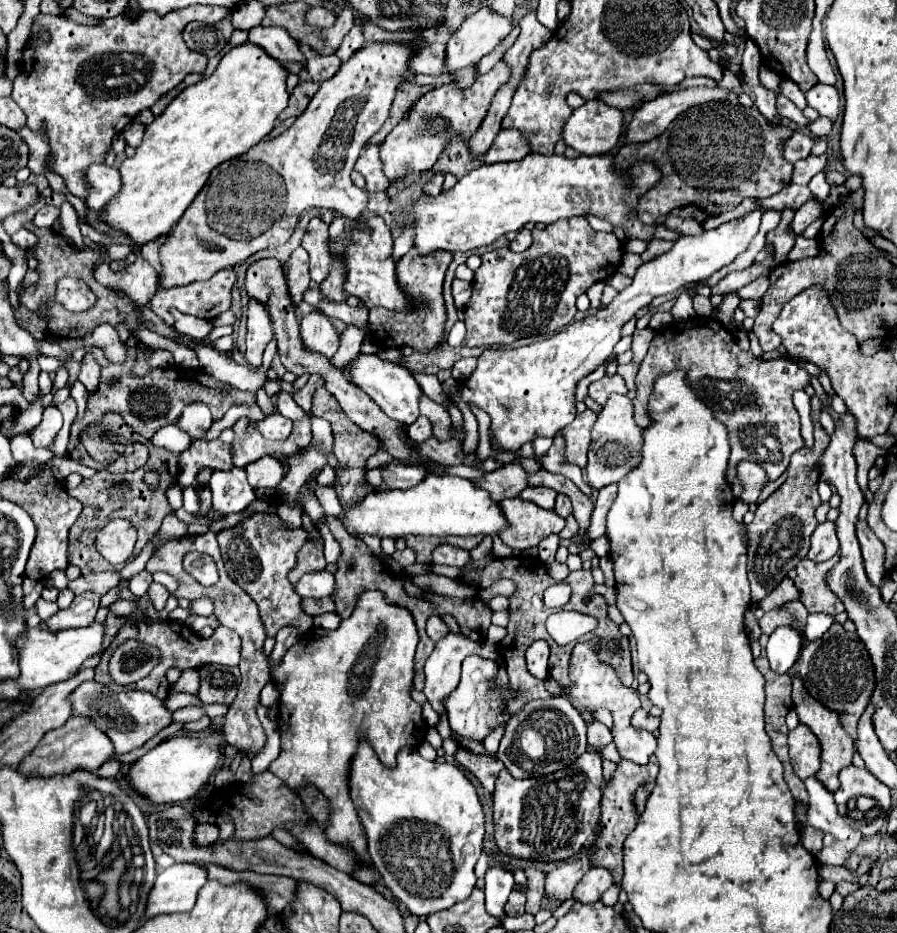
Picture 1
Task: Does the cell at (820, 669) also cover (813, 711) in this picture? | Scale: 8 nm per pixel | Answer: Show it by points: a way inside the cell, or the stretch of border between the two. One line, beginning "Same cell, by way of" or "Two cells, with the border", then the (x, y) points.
Two cells, with the border (792, 677), (799, 677), (805, 685), (807, 692), (812, 697), (815, 697), (815, 700), (820, 701), (828, 709), (837, 711), (841, 726), (854, 739)

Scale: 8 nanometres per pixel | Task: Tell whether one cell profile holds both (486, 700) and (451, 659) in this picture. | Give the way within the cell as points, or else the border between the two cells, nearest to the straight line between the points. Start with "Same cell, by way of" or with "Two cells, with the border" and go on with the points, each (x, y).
Two cells, with the border (447, 697), (450, 696), (451, 692), (454, 692), (454, 689), (458, 689), (462, 663), (464, 663), (467, 656), (479, 655), (484, 660), (488, 660)

